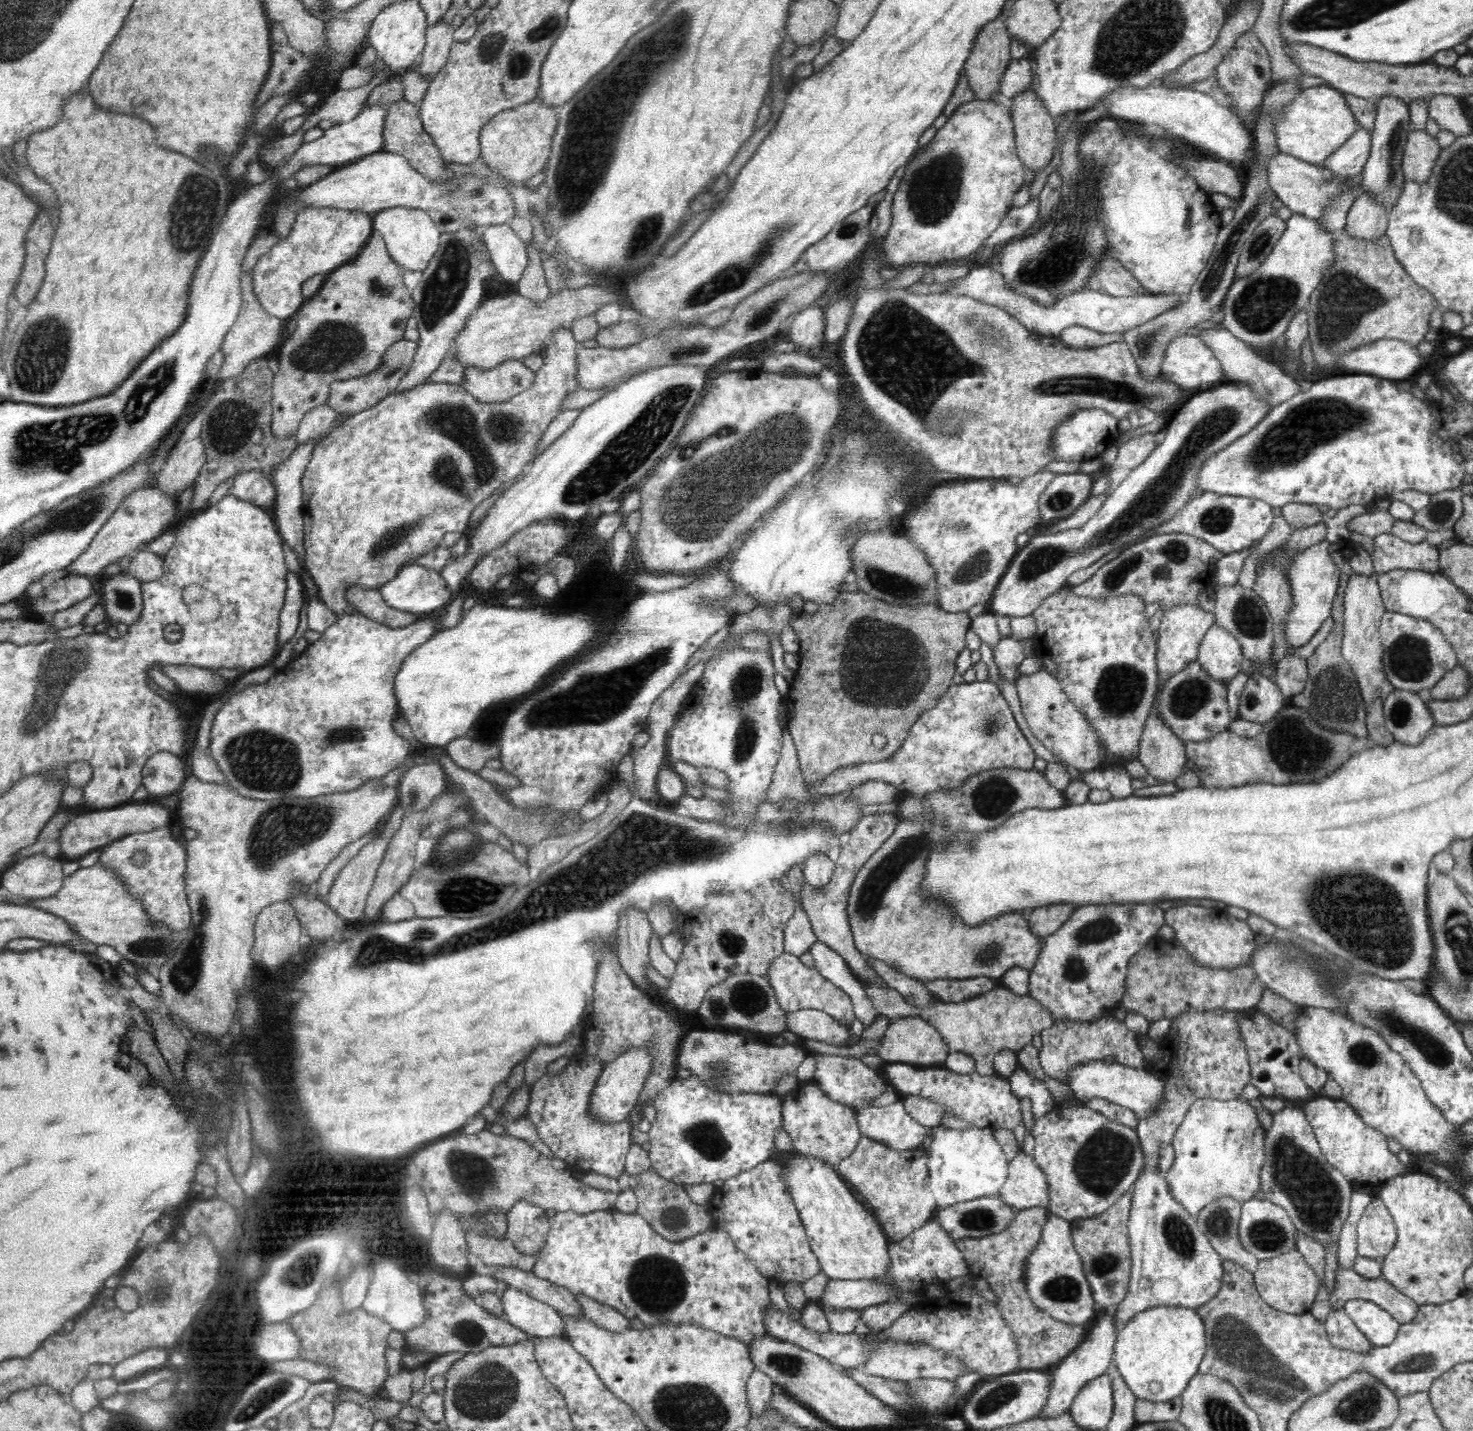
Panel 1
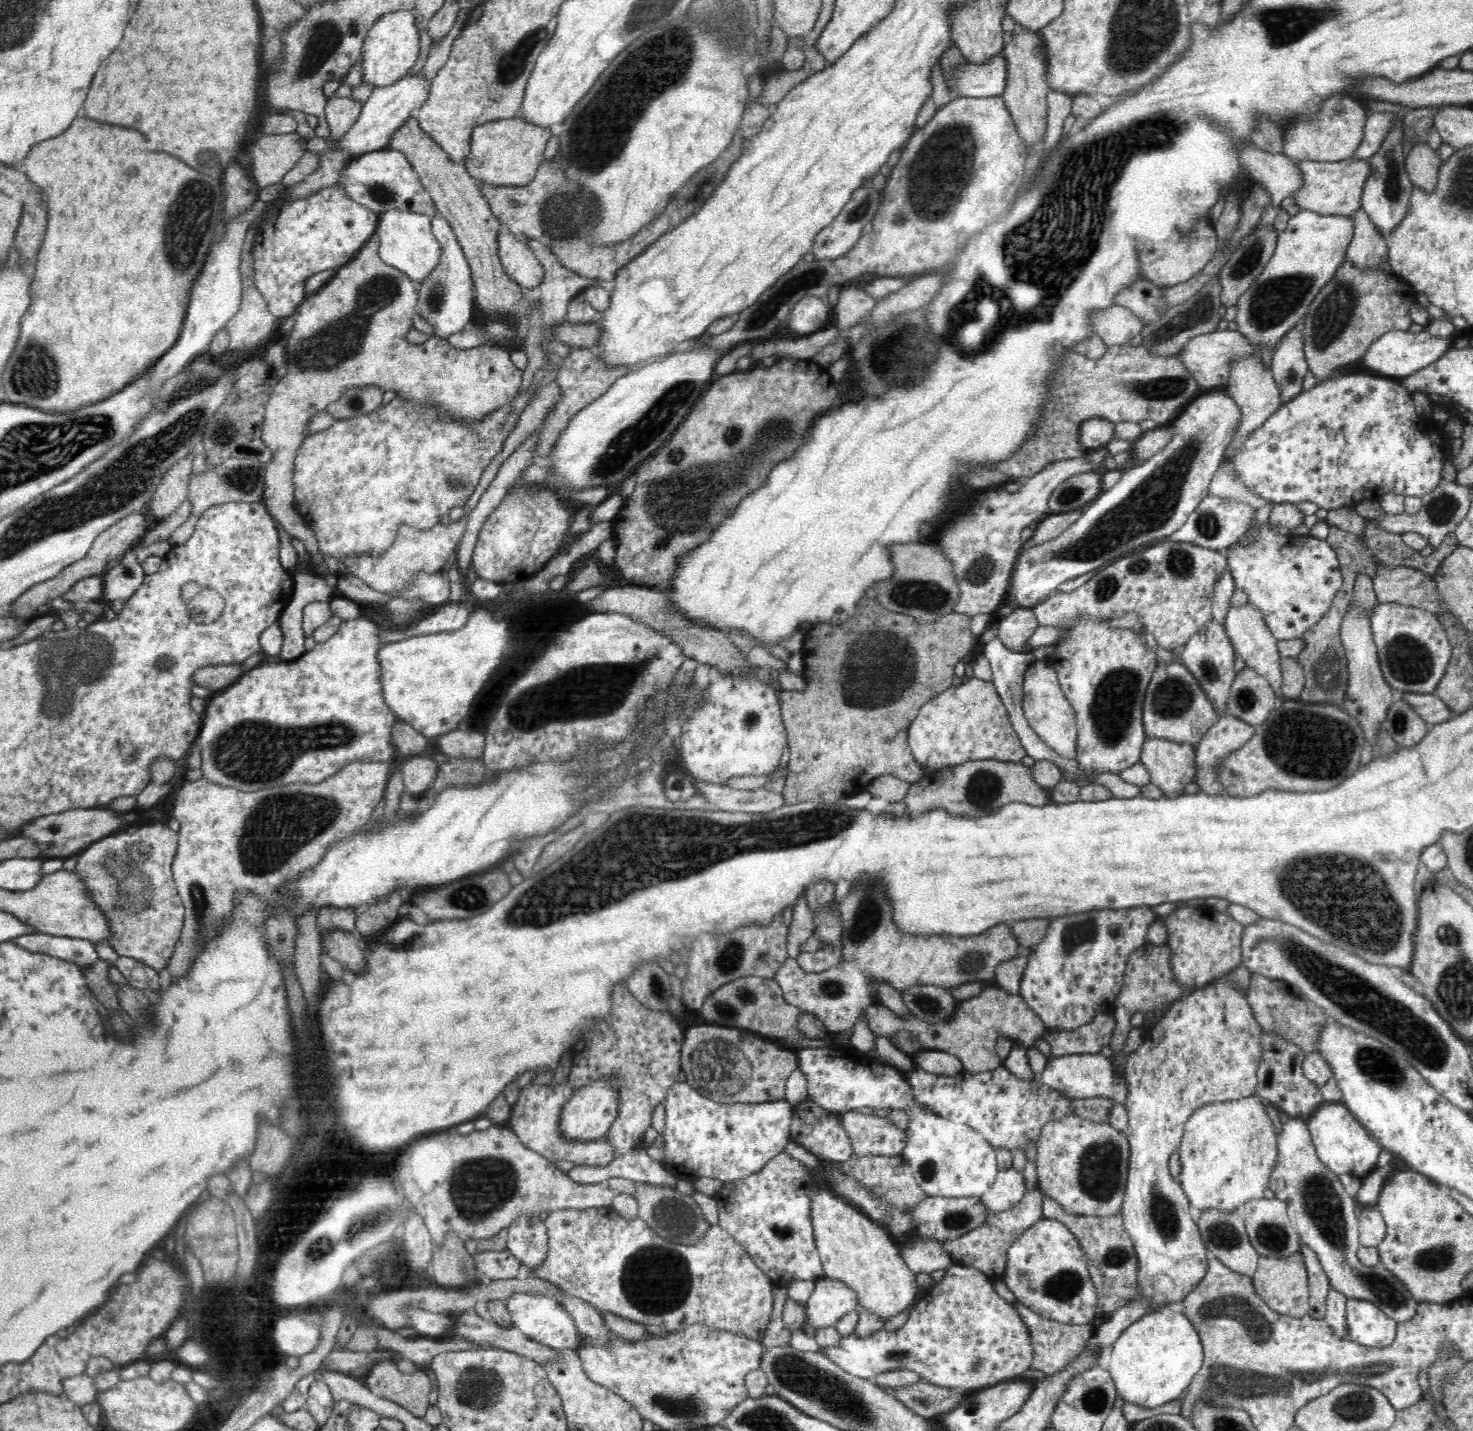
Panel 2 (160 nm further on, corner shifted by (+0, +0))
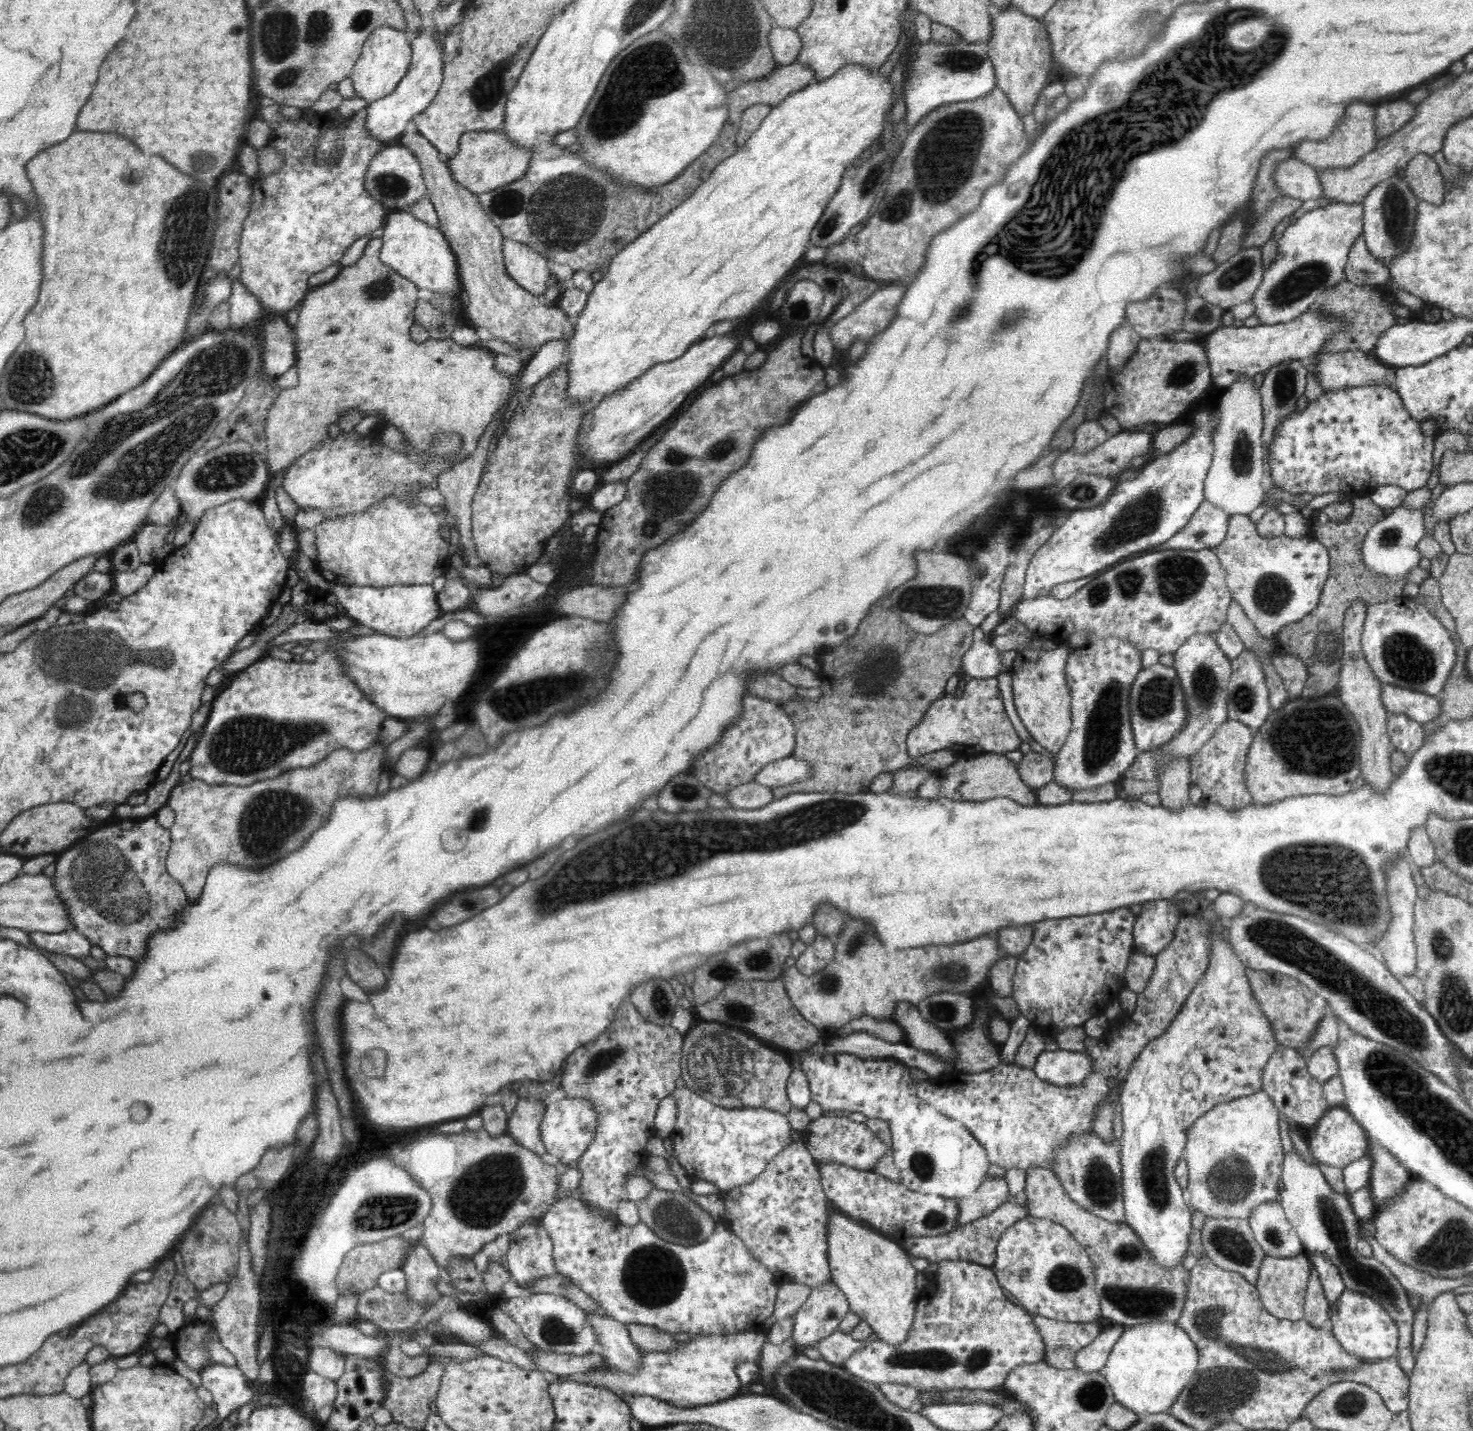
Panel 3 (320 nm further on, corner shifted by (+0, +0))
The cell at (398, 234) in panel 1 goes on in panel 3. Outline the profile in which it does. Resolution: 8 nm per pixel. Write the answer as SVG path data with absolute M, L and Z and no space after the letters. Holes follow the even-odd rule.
M406 210L389 214L383 227L385 231L381 237L380 260L384 264L410 279L426 295L439 292L460 296L462 284L457 260L438 228L426 224Z

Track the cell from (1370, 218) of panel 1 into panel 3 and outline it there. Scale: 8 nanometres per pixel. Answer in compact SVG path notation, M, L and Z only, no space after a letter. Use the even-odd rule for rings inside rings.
M1361 235L1350 249L1345 264L1345 278L1358 286L1382 286L1391 282L1389 262L1374 258Z

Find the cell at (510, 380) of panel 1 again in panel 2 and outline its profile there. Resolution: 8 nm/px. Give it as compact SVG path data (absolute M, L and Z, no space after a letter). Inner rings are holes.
M374 234L369 239L368 242L356 253L356 256L345 265L342 265L336 270L336 274L329 279L329 281L324 284L319 290L312 294L309 294L303 301L302 304L297 308L294 314L294 326L290 334L286 337L288 338L288 344L285 347L286 351L286 370L285 376L278 380L276 386L274 386L273 392L269 397L269 402L266 404L264 422L261 430L261 437L266 443L268 450L272 453L272 460L265 464L264 477L265 477L265 491L263 494L262 503L266 505L269 513L277 523L280 523L282 527L290 534L291 538L297 538L304 543L305 548L308 552L308 562L309 568L315 574L326 576L332 575L328 572L328 569L324 567L322 562L322 552L320 550L318 539L314 531L312 531L304 519L298 514L297 508L295 507L295 488L293 483L294 476L294 460L297 458L298 448L305 438L308 437L308 426L311 419L318 414L318 412L324 411L332 402L338 401L342 395L344 395L348 389L352 389L352 386L368 386L368 384L373 384L374 386L381 385L382 391L388 392L394 390L396 392L397 398L406 399L414 405L420 407L428 407L428 409L436 409L438 417L440 419L446 419L447 417L454 417L456 421L462 423L462 427L465 425L474 425L477 423L482 423L483 419L488 413L496 411L502 406L512 403L514 398L520 390L519 386L522 384L522 371L518 369L512 361L510 361L510 352L504 349L499 349L498 347L490 347L490 345L482 345L476 348L469 348L468 350L458 350L448 342L447 338L441 338L439 336L433 336L426 340L424 344L414 344L406 340L406 334L409 330L413 328L412 320L415 315L415 308L418 302L418 291L412 286L412 279L401 270L382 262L379 257L378 249L380 246L379 236Z

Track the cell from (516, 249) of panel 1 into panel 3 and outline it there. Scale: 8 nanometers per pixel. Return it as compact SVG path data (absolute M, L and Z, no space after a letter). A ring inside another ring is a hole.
M508 238L503 240L503 263L507 273L528 292L541 298L546 294L552 274L548 262L528 245Z

